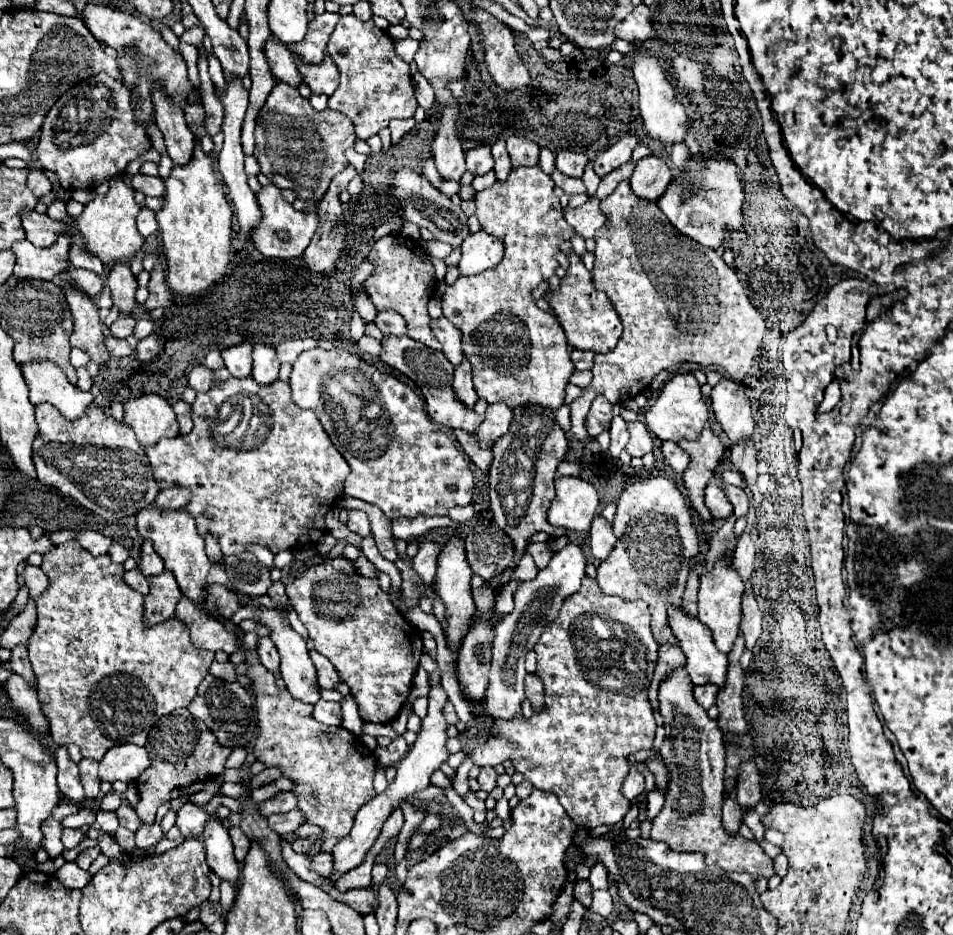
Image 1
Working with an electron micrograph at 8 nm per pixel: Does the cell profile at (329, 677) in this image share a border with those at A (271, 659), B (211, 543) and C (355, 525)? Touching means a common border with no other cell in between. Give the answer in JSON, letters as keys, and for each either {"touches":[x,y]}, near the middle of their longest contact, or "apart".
{"A":"apart","B":"apart","C":"apart"}

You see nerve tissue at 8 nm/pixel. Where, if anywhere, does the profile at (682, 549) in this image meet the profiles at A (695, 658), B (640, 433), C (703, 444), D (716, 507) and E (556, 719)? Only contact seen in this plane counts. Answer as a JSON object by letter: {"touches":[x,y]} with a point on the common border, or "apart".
{"A":{"touches":[671,624]},"B":"apart","C":{"touches":[688,501]},"D":"apart","E":{"touches":[632,600]}}

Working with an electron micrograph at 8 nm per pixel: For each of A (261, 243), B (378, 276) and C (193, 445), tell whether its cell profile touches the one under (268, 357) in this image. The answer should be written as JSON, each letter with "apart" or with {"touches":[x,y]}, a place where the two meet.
{"A":"apart","B":"apart","C":{"touches":[262,384]}}

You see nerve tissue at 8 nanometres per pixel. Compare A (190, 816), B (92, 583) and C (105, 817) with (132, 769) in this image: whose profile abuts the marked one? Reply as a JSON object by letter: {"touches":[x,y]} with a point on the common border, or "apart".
{"A":"apart","B":{"touches":[119,744]},"C":"apart"}

